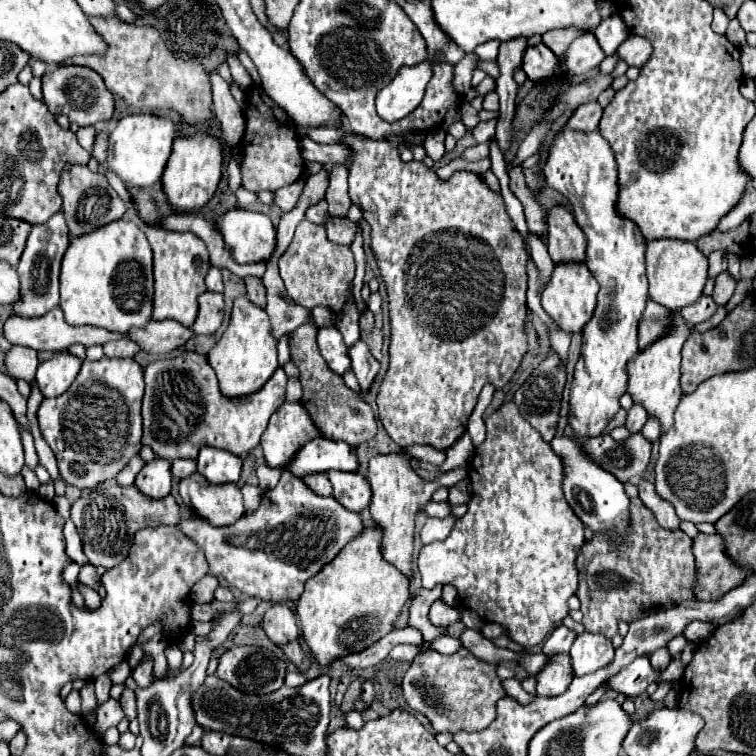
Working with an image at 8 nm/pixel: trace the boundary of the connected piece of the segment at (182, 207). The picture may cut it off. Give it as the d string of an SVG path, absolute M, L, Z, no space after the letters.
M196 133L192 137L176 137L170 161L162 175L162 187L170 205L176 207L178 211L192 211L206 205L222 179L222 163L224 163L222 145L214 135Z

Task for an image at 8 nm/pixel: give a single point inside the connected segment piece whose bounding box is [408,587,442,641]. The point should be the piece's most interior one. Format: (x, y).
(418, 611)

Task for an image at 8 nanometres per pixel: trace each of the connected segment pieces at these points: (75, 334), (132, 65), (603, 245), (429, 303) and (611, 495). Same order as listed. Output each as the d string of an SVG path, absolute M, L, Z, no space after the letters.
M52 309L42 317L10 317L4 323L4 337L12 343L12 345L22 345L22 347L30 347L34 351L66 351L70 345L74 343L82 343L84 347L92 347L92 345L106 345L108 341L116 341L122 339L122 333L110 333L106 329L96 329L96 327L72 327L64 321L64 313L60 313L60 309Z
M88 15L88 21L96 29L96 33L106 41L108 51L104 55L74 55L62 61L62 65L84 65L94 69L104 79L108 91L126 101L130 107L144 109L150 113L174 109L190 125L212 117L212 85L202 65L172 57L156 29L130 25L116 17Z
M562 129L550 147L544 175L546 175L546 185L560 191L572 203L574 219L588 239L586 265L600 285L596 313L594 313L592 321L588 321L588 327L584 327L582 355L576 365L576 373L574 373L574 381L572 381L572 395L570 395L570 425L572 425L576 437L578 439L596 437L604 431L608 421L618 413L618 409L620 409L618 401L626 393L626 387L628 387L626 365L640 351L636 335L638 335L640 317L642 317L646 301L648 301L648 279L644 277L646 243L644 243L644 237L640 235L640 229L636 229L636 225L632 225L632 221L622 219L616 213L616 207L614 207L616 193L618 193L616 159L614 159L614 153L612 153L608 141L598 131L580 133L580 131L572 131L572 129Z
M352 135L340 139L342 145L352 149L350 165L348 169L348 195L354 205L362 209L362 219L370 225L370 249L376 257L380 279L386 285L388 293L388 319L390 319L390 367L384 375L384 381L378 389L378 415L386 429L386 433L392 437L394 443L406 447L406 445L428 445L438 451L446 451L456 439L460 439L466 431L468 417L478 401L478 395L486 383L492 383L496 389L502 389L514 371L518 369L524 353L526 353L526 333L524 333L524 319L526 319L526 251L520 233L514 229L502 195L494 193L486 187L486 183L470 173L470 171L456 171L450 179L442 181L434 169L428 169L424 163L410 161L404 163L400 159L398 147L394 147L390 141L368 141L368 139L356 139Z
M554 437L554 441L550 443L554 453L562 459L562 467L564 467L564 479L562 479L562 493L564 499L568 501L568 505L572 507L572 511L578 515L578 519L590 527L594 533L612 533L616 537L624 537L630 525L630 517L628 517L628 495L624 493L622 483L612 477L612 473L604 471L602 467L598 467L588 453L584 453L580 441L576 441L576 437Z

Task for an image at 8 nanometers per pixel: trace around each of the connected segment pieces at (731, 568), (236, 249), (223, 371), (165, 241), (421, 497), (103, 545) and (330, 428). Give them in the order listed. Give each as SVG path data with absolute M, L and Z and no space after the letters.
M716 533L696 535L692 539L692 553L696 561L696 599L720 599L724 593L736 587L738 581L748 577L744 569L740 569L726 553L722 553L722 541Z
M232 209L218 217L220 231L236 263L268 263L276 249L276 229L264 213Z
M238 297L234 301L230 325L224 331L222 339L214 345L214 349L206 355L208 363L216 371L220 393L228 399L252 395L264 387L264 383L272 377L272 373L278 367L276 361L276 341L270 335L270 323L268 315L262 313L262 309L256 307L248 301L248 297Z
M106 170L105 176L110 186L118 193L127 206L127 215L134 221L148 237L152 251L154 251L154 309L152 319L174 319L186 327L190 327L196 321L198 315L198 295L206 291L204 285L204 273L210 269L208 261L208 249L202 239L198 239L194 233L176 233L162 227L152 229L150 225L144 225L140 221L138 212L132 199L130 199L125 184L112 172Z
M404 453L398 455L376 455L370 461L366 479L372 487L372 503L370 503L370 519L374 521L374 527L382 531L382 543L380 553L382 557L394 565L402 575L412 581L412 545L414 545L414 517L418 509L430 501L432 493L441 487L452 487L468 477L467 468L458 468L442 474L434 481L420 479L412 467L410 457Z
M116 483L98 485L90 491L82 491L80 499L72 505L72 521L78 529L78 535L84 543L84 553L94 567L112 569L122 563L128 555L134 535L146 527L160 525L178 525L180 523L180 507L172 495L164 499L144 497L136 485L120 487Z
M312 317L290 333L290 357L292 357L292 363L300 369L300 383L304 389L302 405L306 407L306 411L310 413L310 417L314 419L314 423L318 425L318 429L322 431L322 435L326 439L346 441L348 445L358 447L360 443L366 443L368 439L372 439L376 435L374 411L358 393L350 391L344 385L342 377L336 377L328 369L326 361L322 359L322 355L318 351L316 333L318 333L318 327L314 325Z

